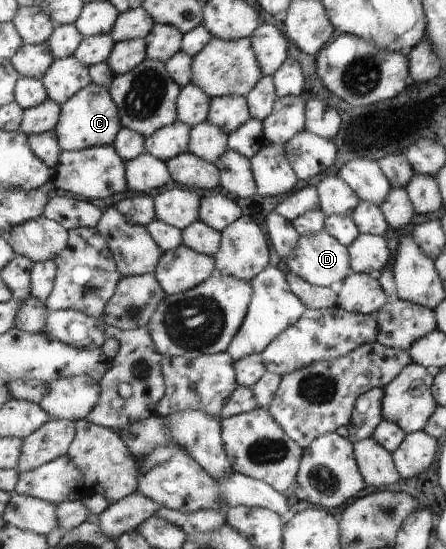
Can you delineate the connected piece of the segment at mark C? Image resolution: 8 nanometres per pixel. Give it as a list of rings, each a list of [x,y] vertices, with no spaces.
[[[92,82],[63,105],[61,122],[56,130],[62,149],[82,151],[96,146],[114,145],[123,129],[121,108],[114,101],[113,91]]]

